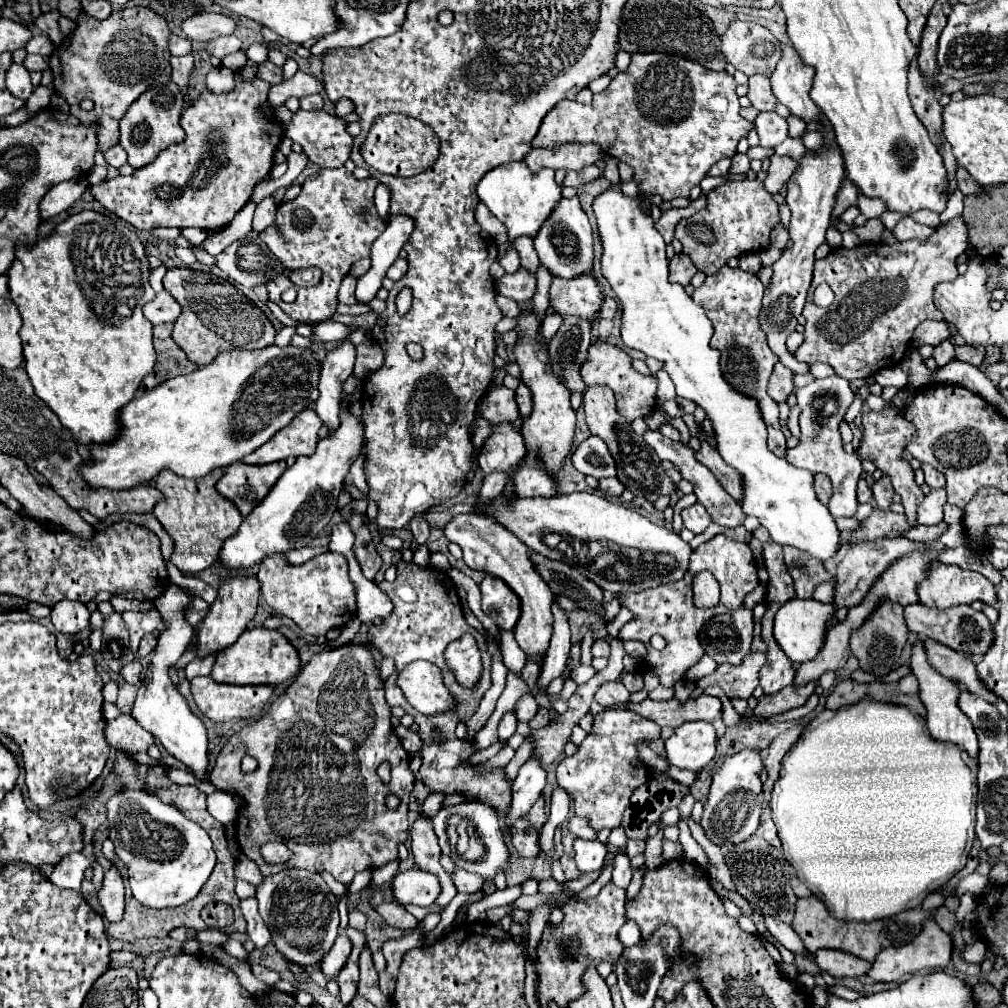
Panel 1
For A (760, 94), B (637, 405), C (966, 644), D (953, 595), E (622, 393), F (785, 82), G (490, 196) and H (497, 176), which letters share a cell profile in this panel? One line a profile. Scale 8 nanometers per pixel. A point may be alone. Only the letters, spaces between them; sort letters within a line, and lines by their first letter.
A
B E
C
D
F
G H

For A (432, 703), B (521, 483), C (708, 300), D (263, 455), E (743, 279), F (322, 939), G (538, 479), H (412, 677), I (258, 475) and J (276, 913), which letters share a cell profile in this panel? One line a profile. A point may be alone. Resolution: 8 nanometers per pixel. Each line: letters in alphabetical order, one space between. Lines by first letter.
A H
B G
C E
D
F J
I

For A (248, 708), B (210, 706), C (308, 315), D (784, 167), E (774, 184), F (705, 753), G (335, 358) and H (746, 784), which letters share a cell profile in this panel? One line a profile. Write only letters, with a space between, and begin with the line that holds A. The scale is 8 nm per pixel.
A B
C
D E
F
G
H

